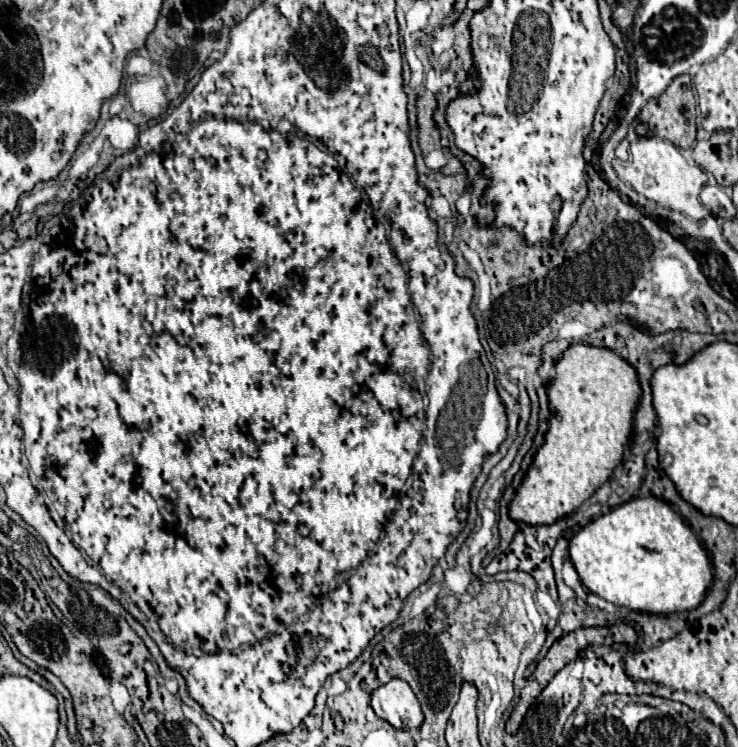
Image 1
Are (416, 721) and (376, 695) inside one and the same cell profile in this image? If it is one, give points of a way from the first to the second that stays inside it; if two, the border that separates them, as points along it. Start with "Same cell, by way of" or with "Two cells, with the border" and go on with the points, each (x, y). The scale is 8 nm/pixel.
Same cell, by way of (411, 708)

